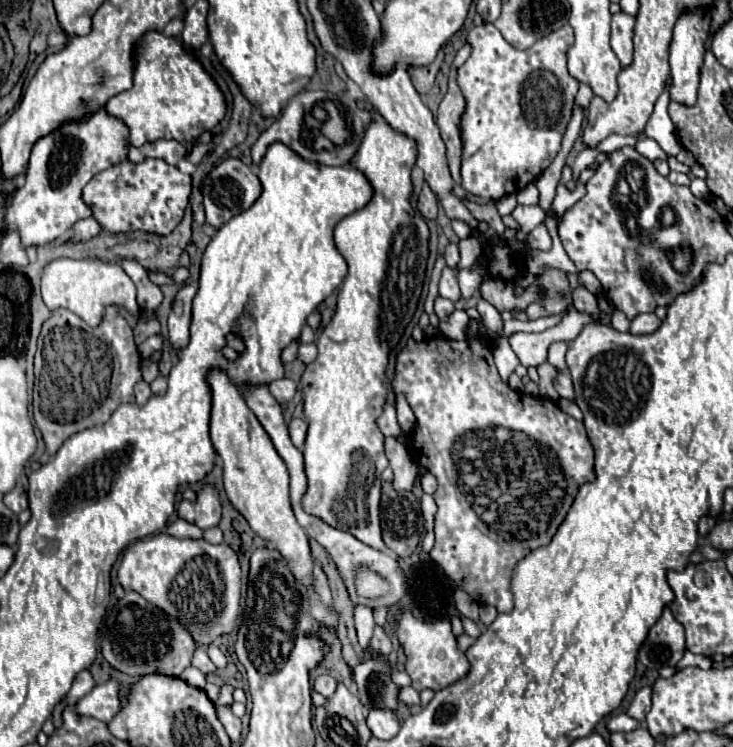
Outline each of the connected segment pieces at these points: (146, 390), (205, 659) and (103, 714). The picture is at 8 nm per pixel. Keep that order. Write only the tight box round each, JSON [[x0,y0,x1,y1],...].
[[134,381,152,407],[192,651,216,673],[76,681,120,723]]

